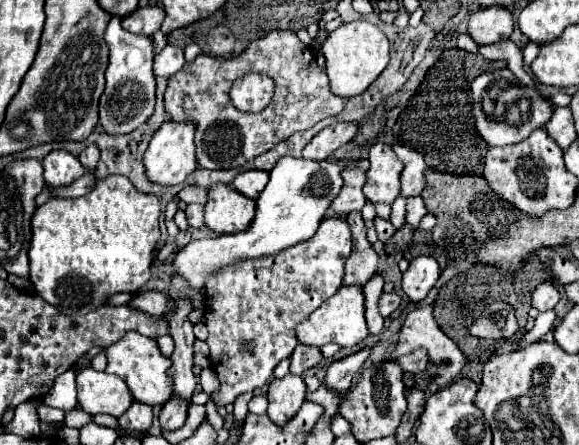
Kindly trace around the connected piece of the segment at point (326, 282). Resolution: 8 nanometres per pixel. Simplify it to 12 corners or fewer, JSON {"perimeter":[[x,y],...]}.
{"perimeter":[[343,218],[205,290],[215,404],[261,388],[333,296]]}

